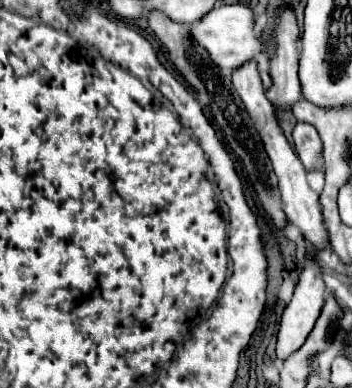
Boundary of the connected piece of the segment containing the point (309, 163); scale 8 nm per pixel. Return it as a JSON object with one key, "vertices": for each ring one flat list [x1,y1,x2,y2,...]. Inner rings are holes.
{"vertices":[[297,123,293,127,293,143,295,143,295,151,303,163,303,167,311,173,311,171,321,171,321,139,319,133,315,131,315,127,311,127,309,123]]}

